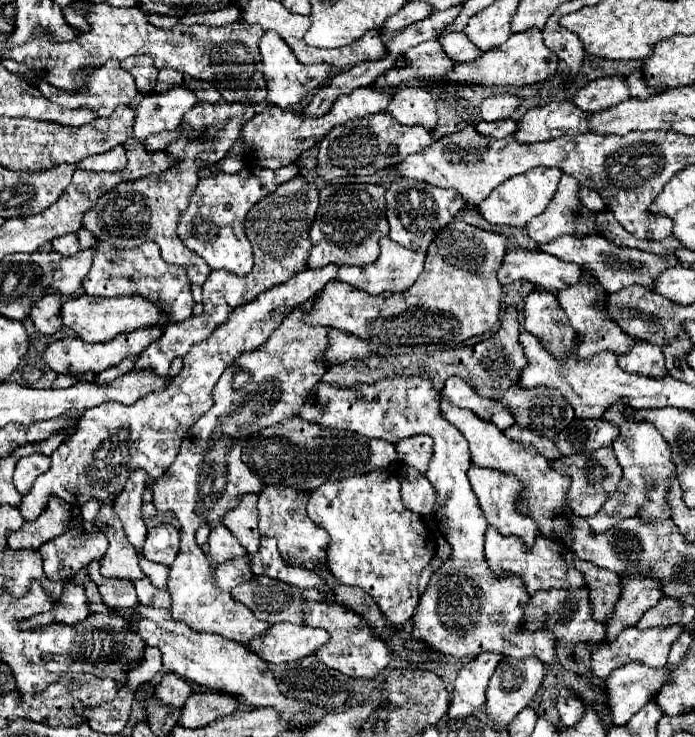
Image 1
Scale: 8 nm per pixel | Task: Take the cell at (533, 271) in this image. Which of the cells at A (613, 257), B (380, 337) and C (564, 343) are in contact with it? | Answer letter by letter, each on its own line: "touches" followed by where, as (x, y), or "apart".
A: touches (559, 258)
B: touches (500, 265)
C: touches (547, 289)

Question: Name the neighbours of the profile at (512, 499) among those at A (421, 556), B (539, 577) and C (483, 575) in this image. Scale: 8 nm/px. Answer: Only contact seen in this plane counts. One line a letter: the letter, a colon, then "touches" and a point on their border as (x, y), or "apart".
A: apart
B: touches (514, 535)
C: touches (476, 495)

